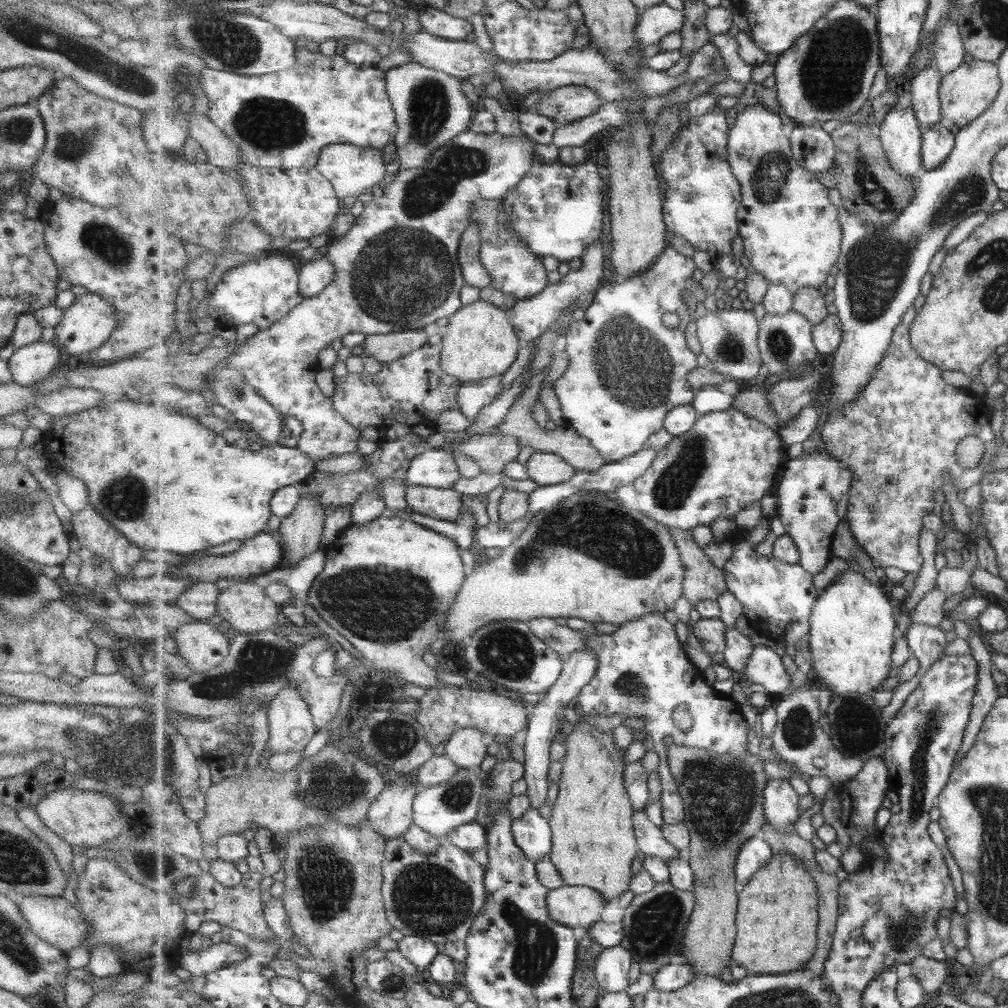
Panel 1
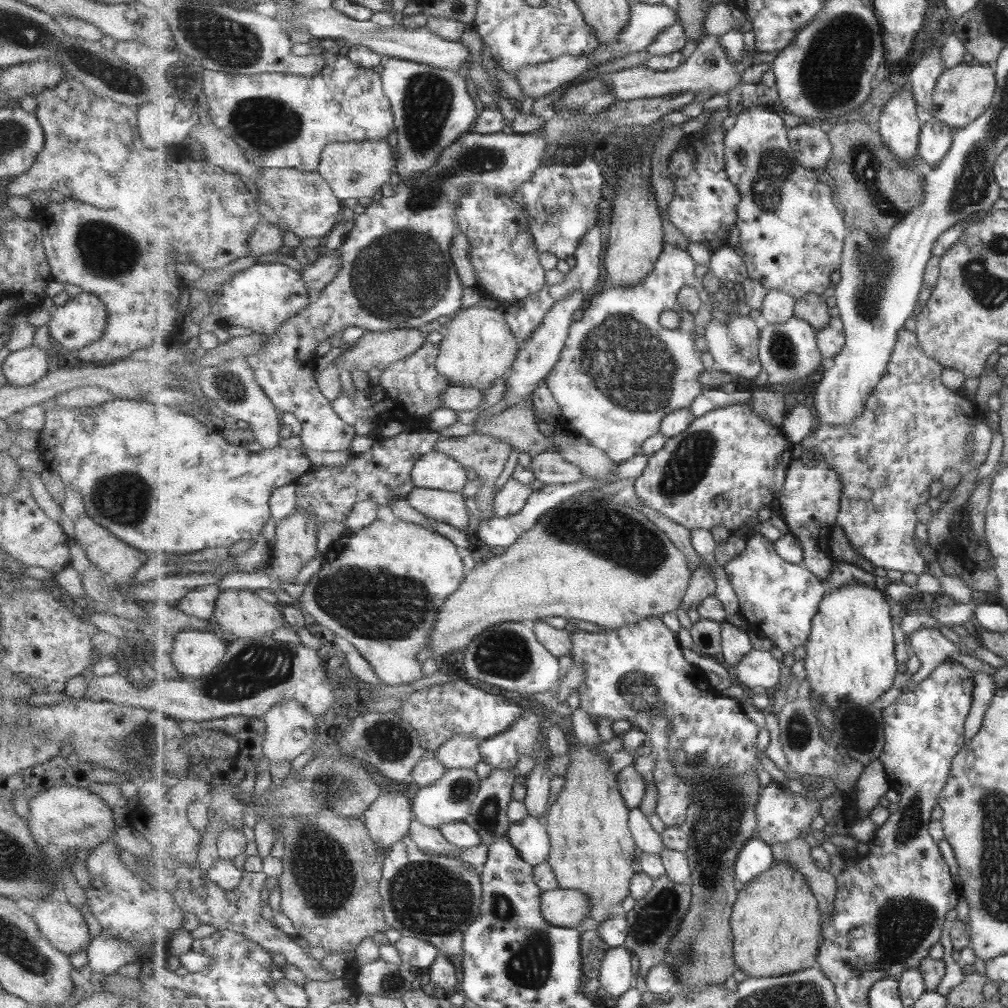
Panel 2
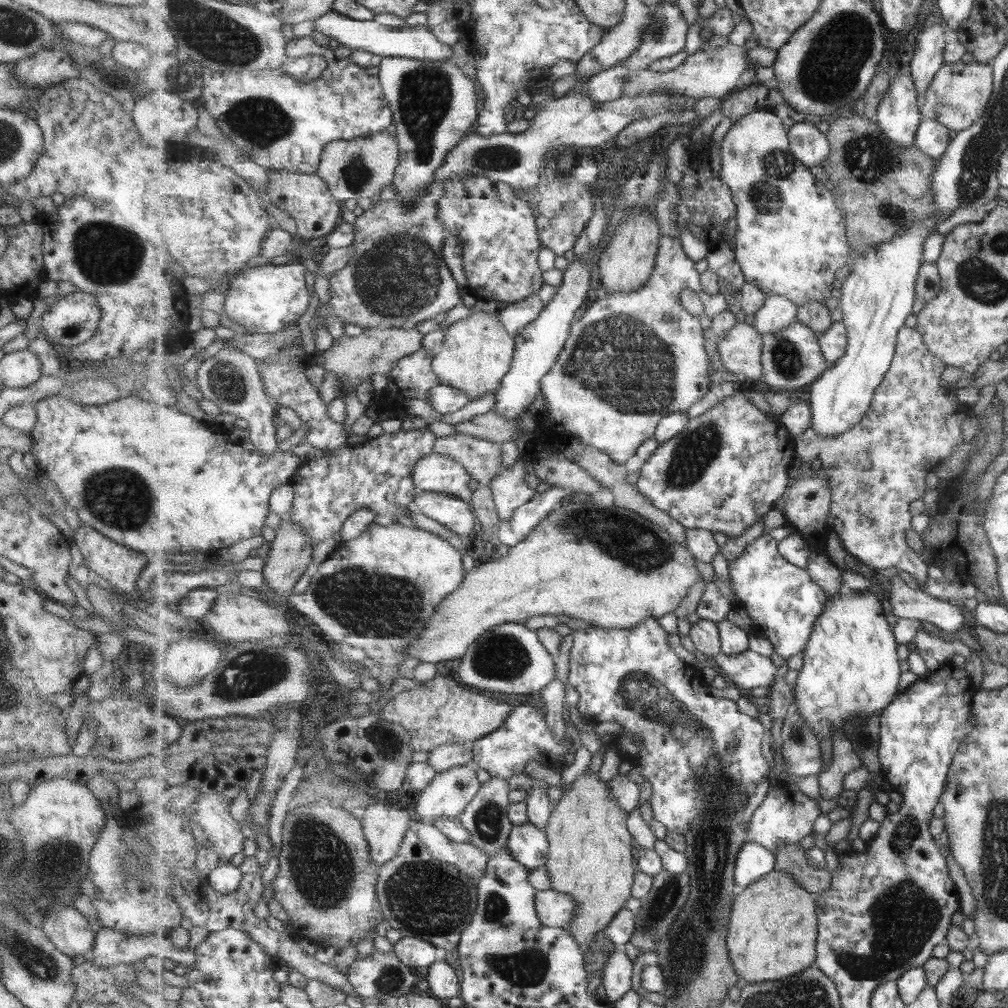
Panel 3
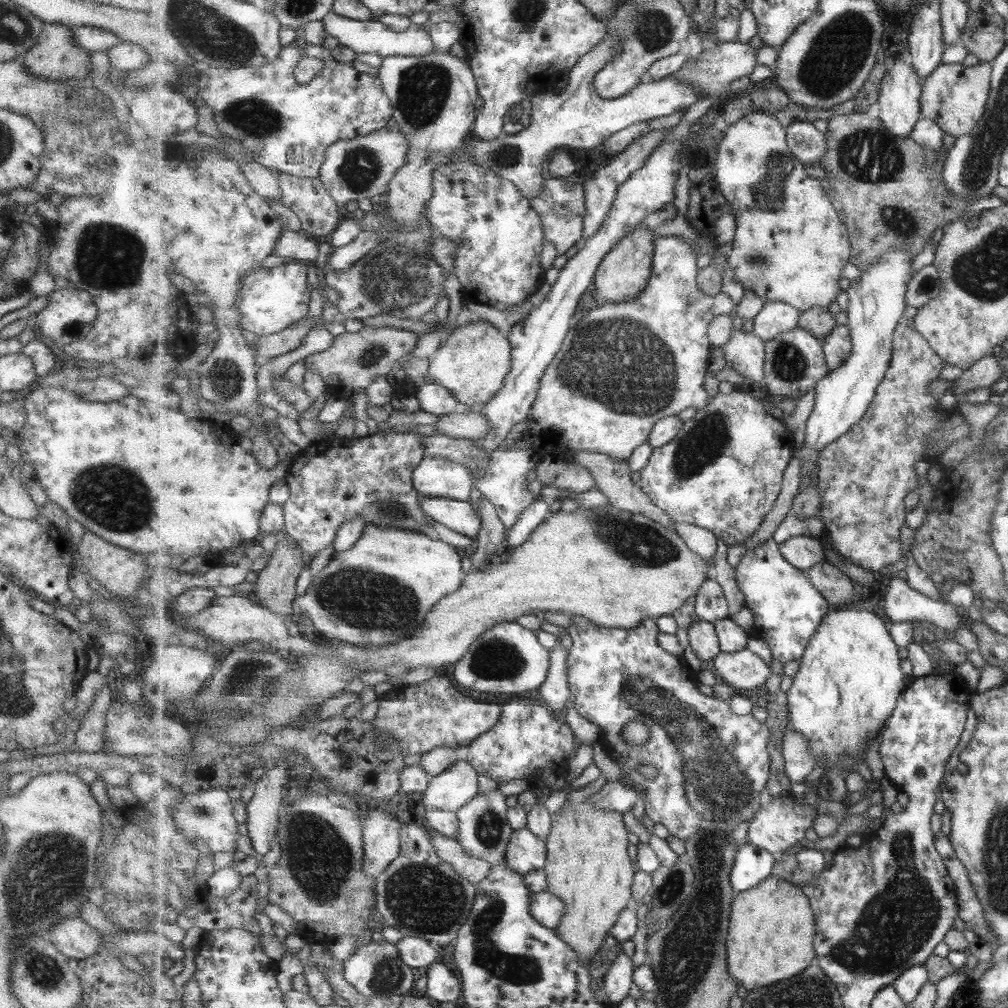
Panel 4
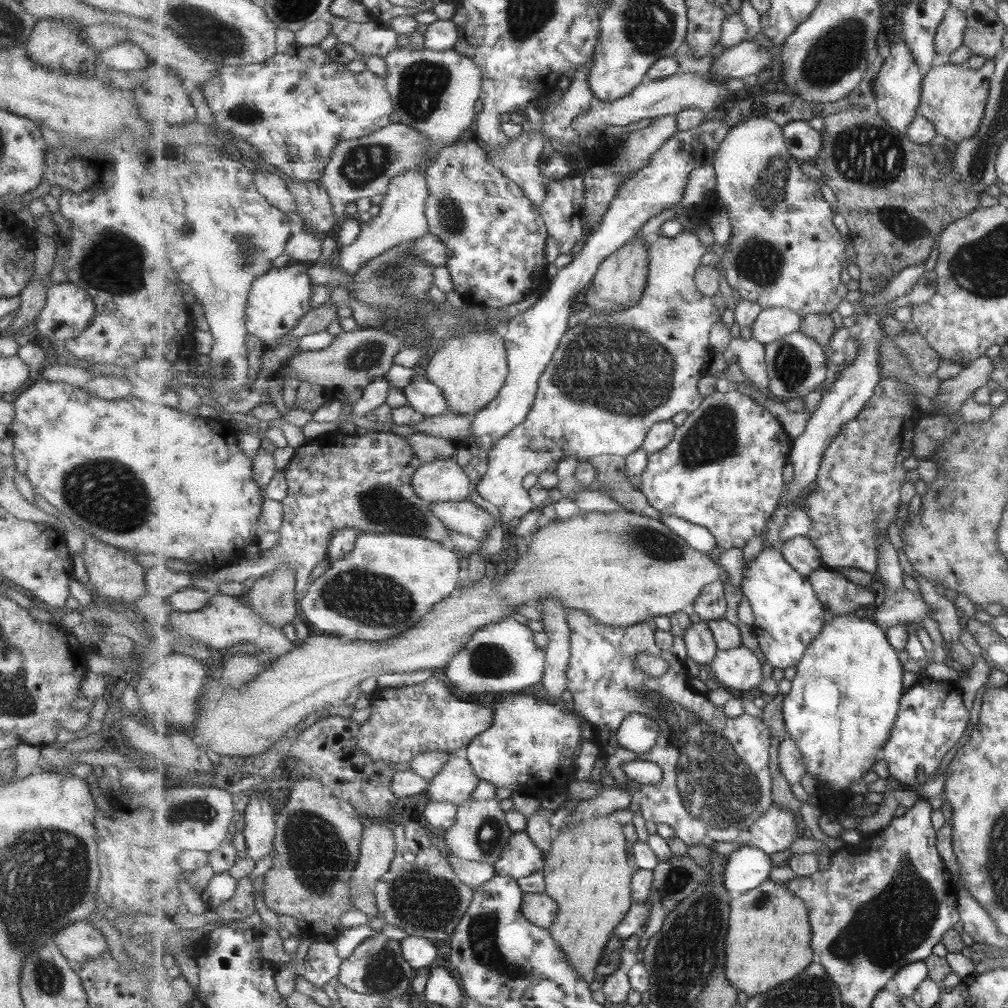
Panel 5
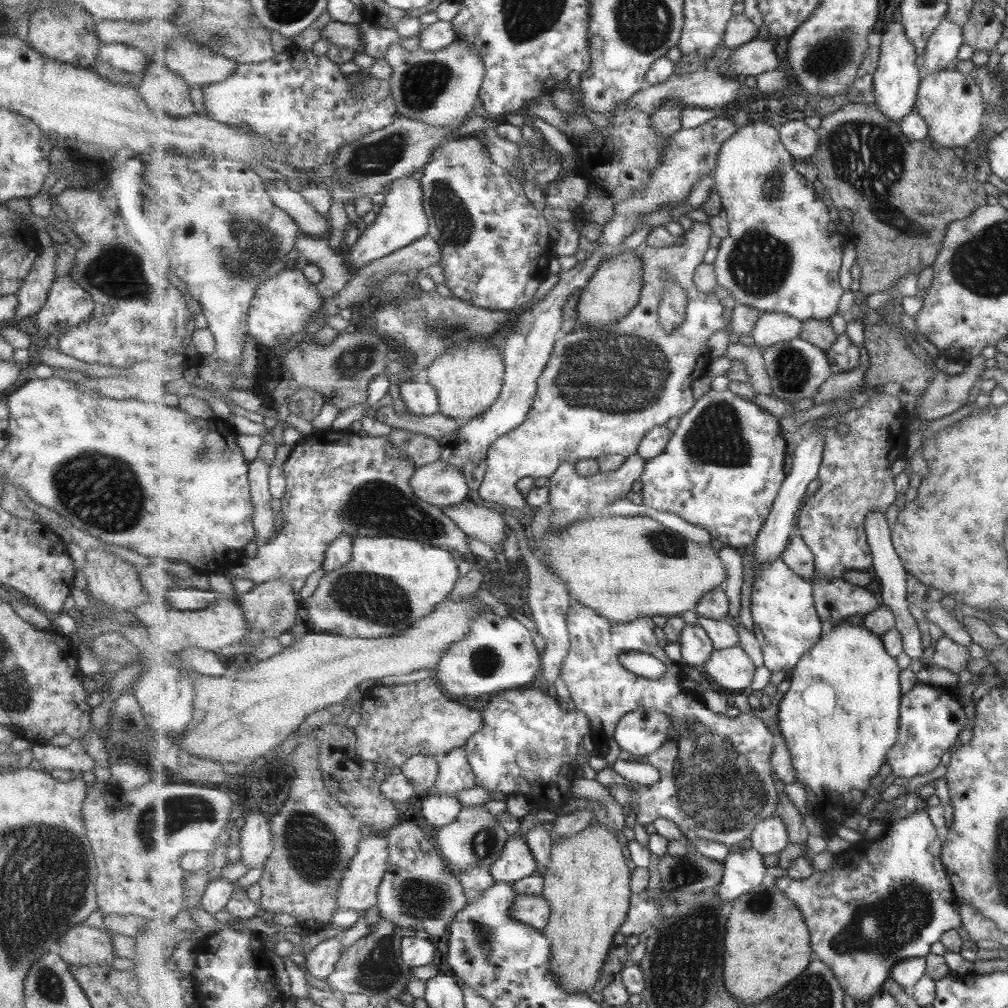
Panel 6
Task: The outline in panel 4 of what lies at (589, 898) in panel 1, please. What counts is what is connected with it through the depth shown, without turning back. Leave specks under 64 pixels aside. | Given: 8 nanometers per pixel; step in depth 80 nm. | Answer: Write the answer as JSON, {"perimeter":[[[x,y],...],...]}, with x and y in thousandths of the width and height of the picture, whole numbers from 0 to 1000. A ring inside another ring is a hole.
{"perimeter":[[[545,884],[527,886],[526,892],[526,904],[531,913],[534,913],[535,917],[542,918],[543,921],[553,922],[562,904],[559,892]]]}

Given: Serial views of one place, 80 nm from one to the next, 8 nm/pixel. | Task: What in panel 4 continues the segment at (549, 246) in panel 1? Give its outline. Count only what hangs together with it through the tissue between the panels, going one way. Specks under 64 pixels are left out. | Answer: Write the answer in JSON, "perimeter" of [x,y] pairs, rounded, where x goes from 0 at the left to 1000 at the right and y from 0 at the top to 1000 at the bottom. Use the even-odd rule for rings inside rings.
{"perimeter":[[[543,177],[535,196],[528,198],[530,207],[538,215],[542,238],[551,244],[554,253],[563,252],[564,246],[574,244],[579,236],[579,214],[581,207],[581,185],[571,177]]]}

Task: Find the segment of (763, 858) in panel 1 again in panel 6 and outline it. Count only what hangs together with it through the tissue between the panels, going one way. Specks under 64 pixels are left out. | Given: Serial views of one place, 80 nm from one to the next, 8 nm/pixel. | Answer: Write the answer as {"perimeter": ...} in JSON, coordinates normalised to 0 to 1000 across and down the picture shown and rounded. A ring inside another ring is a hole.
{"perimeter":[[[743,838],[728,842],[718,859],[719,869],[715,877],[709,880],[709,884],[722,899],[763,872],[756,846]]]}

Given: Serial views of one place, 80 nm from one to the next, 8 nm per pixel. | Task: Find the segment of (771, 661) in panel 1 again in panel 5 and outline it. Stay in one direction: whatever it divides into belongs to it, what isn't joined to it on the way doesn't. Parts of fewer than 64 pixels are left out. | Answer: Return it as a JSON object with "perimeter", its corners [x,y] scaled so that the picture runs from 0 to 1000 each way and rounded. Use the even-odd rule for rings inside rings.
{"perimeter":[[[739,641],[713,646],[704,660],[712,678],[730,688],[745,683],[753,684],[757,675],[757,663],[753,653]]]}

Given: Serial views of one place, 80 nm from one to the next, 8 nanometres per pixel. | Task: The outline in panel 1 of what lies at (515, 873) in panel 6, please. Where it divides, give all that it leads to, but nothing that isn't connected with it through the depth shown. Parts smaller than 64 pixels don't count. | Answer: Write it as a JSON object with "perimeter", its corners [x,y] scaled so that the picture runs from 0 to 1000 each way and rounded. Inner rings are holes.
{"perimeter":[[[525,803],[517,812],[509,814],[508,824],[513,837],[531,857],[548,844],[548,821],[543,804]]]}

